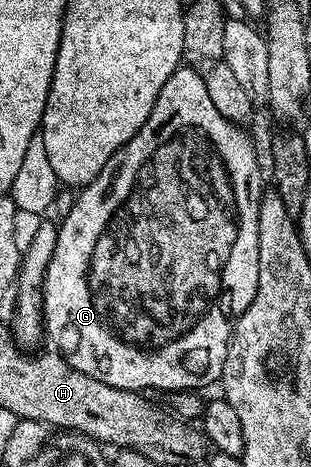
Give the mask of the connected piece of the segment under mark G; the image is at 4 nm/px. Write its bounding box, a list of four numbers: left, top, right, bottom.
[41,67,263,391]

